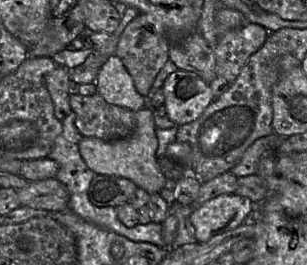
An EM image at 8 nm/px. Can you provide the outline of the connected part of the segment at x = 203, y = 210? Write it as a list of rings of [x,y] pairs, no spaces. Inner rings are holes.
[[[236,193],[222,194],[194,207],[191,222],[196,241],[206,242],[215,235],[236,228],[249,219],[255,203]]]

